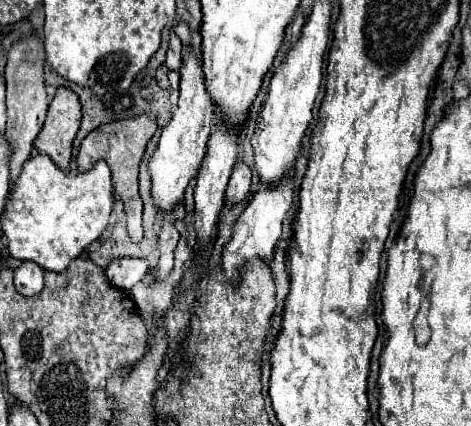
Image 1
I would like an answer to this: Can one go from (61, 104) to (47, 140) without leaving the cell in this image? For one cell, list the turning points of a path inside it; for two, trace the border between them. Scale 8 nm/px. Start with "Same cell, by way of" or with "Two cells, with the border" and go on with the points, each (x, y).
Same cell, by way of (52, 111)

